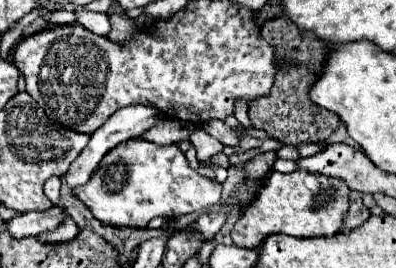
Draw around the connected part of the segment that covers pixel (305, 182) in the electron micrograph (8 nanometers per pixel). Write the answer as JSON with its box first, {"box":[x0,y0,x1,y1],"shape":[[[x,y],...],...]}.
{"box":[231,170,349,248],"shape":[[[295,170],[291,174],[271,172],[255,202],[249,204],[235,222],[231,238],[235,246],[259,248],[261,242],[271,234],[289,234],[297,238],[333,236],[341,230],[347,204],[349,188],[339,178],[307,174],[307,170]]]}

